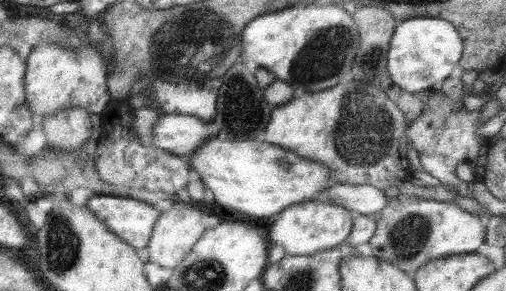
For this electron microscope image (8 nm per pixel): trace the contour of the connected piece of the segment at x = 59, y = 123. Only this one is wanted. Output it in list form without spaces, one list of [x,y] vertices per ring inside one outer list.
[[[72,107],[42,119],[48,148],[69,153],[82,148],[92,132],[92,119],[86,109]]]

